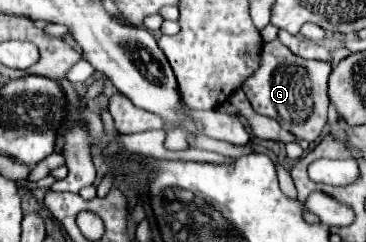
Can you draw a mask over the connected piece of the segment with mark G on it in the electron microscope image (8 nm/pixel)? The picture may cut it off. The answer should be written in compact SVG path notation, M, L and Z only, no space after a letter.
M281 41L263 45L263 59L259 71L243 83L243 91L259 115L275 119L283 129L299 139L315 141L327 123L327 79L331 65L325 61L307 61L297 55L289 55L289 49Z

